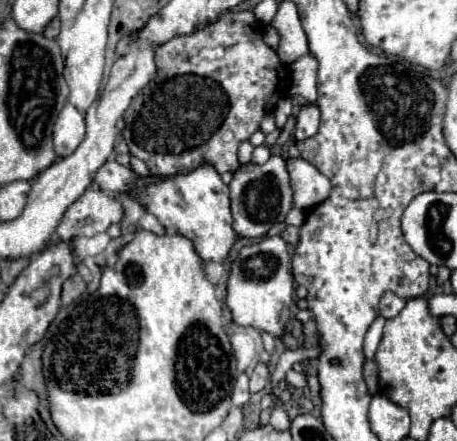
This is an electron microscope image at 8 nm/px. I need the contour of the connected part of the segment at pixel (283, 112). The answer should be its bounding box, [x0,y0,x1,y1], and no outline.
[275,100,293,130]

